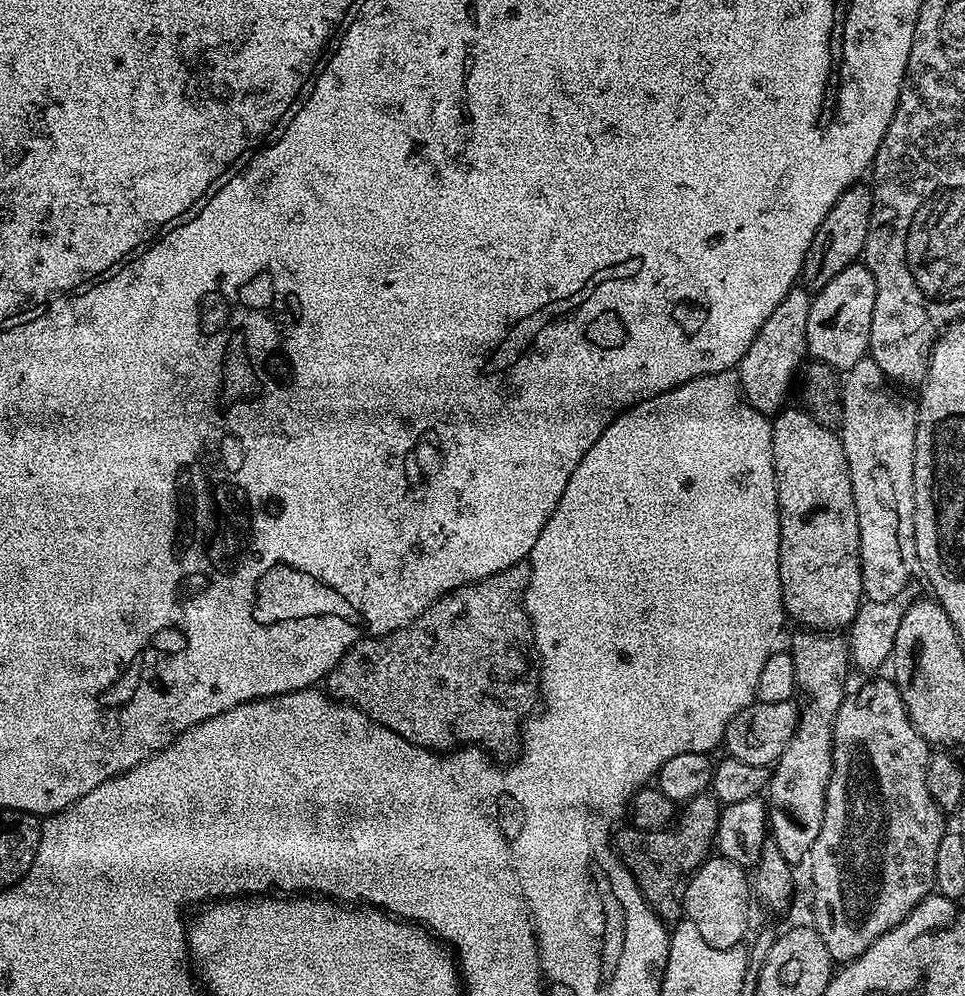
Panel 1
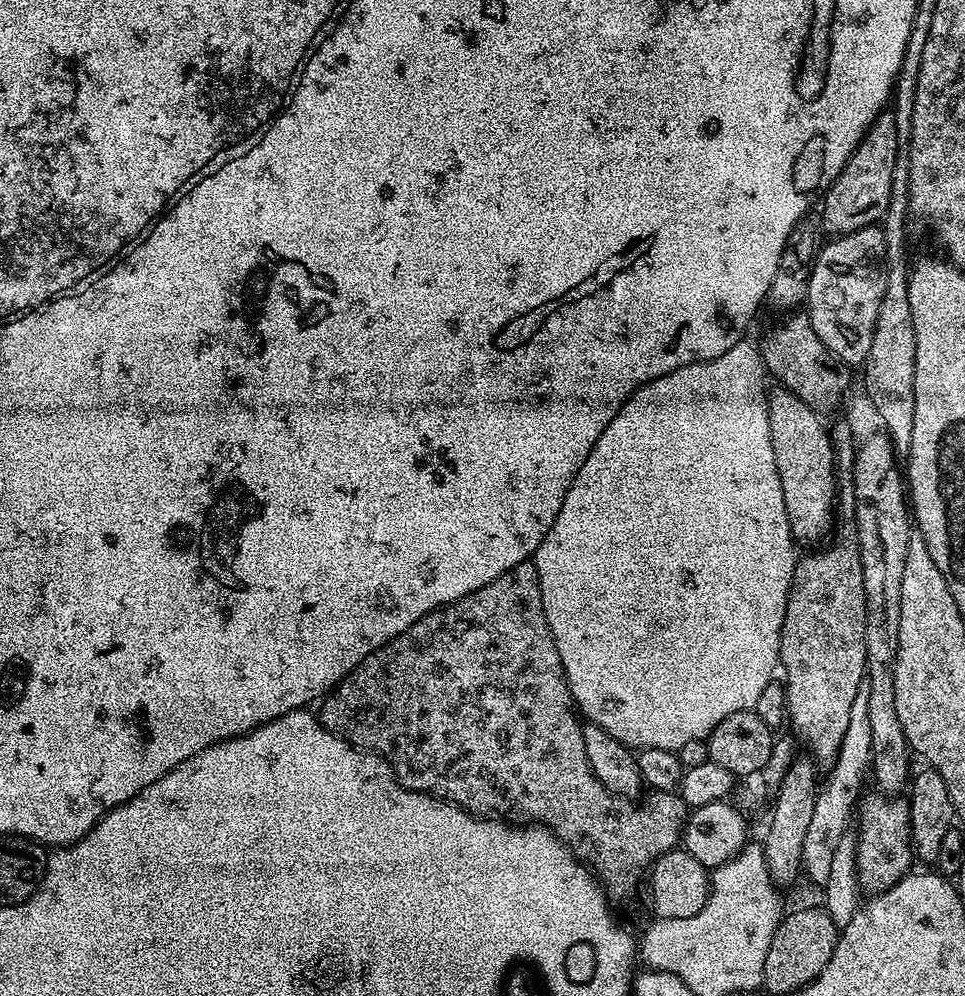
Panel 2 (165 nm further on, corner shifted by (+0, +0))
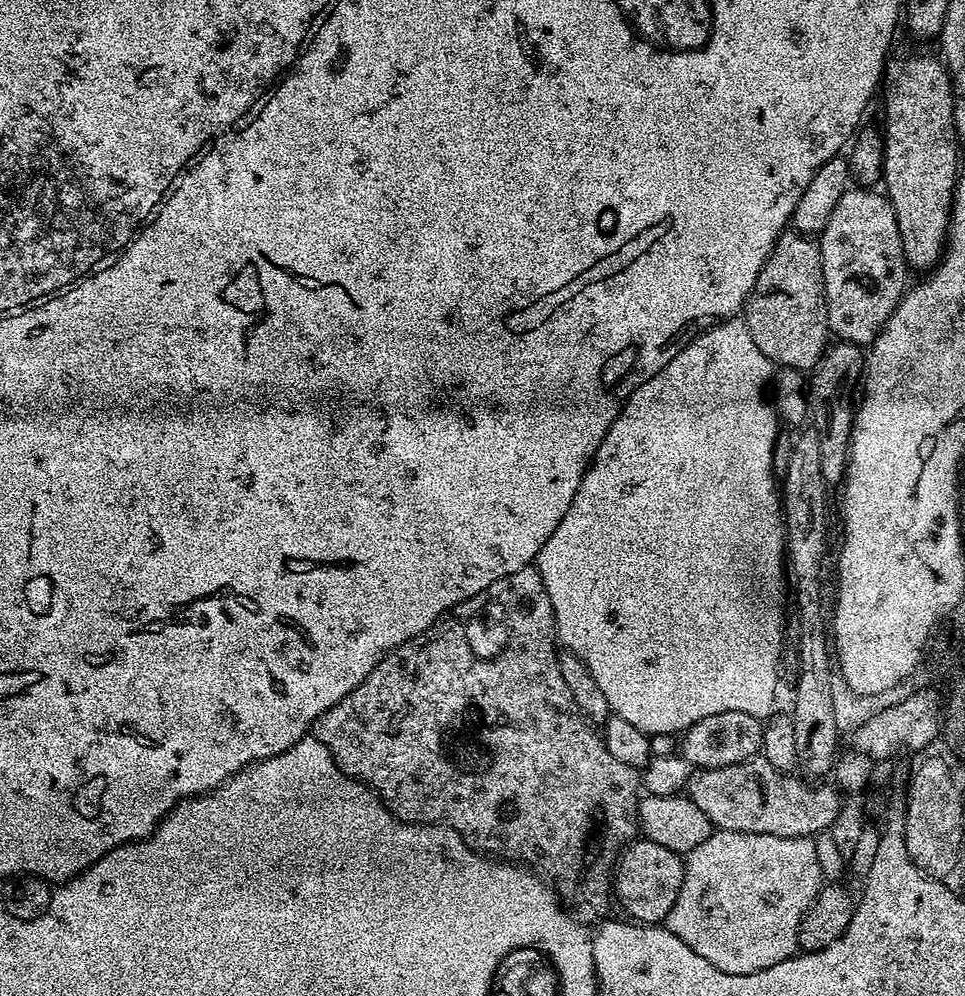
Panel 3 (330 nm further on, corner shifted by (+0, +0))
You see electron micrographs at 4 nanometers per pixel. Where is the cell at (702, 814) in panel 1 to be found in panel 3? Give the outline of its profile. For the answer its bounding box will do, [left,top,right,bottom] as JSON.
[310,566,642,913]

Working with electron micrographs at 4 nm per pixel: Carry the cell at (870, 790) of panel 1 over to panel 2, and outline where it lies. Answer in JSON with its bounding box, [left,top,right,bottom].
[855,794,914,894]

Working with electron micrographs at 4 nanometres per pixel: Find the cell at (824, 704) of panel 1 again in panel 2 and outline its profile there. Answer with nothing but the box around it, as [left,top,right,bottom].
[779,424,868,758]

